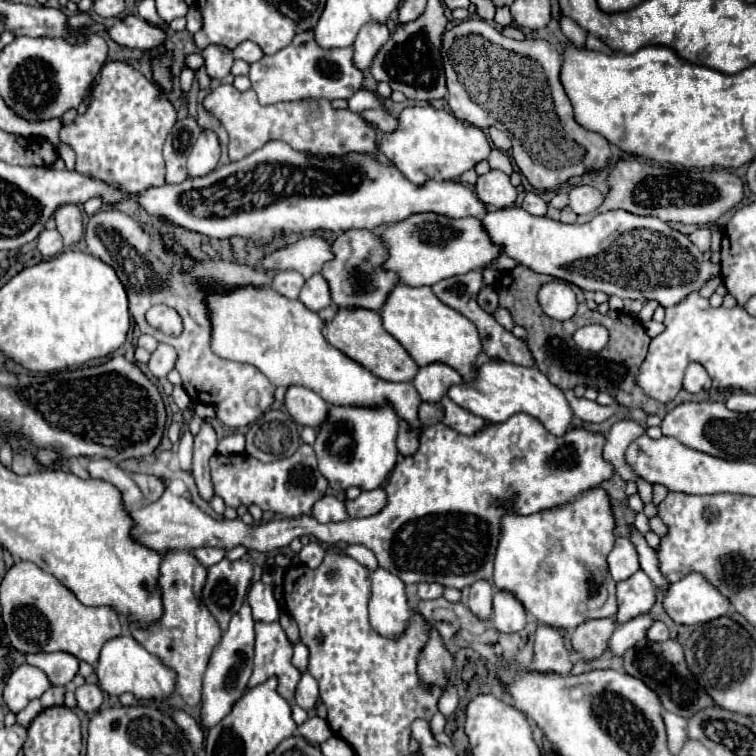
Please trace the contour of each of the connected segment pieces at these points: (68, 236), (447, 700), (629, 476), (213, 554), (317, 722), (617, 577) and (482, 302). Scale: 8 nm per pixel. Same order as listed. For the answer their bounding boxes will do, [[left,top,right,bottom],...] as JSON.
[[53,204,83,246],[439,686,457,716],[603,420,645,480],[191,548,225,568],[299,716,333,744],[607,536,639,582],[477,286,499,314]]

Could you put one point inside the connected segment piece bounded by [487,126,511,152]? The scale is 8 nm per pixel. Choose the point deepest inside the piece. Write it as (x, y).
(500, 139)

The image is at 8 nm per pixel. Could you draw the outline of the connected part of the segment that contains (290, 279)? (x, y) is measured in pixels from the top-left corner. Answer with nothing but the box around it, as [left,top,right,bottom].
[273,270,305,298]

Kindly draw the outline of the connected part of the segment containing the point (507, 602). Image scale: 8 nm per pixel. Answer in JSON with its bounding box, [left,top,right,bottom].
[491,590,527,634]

